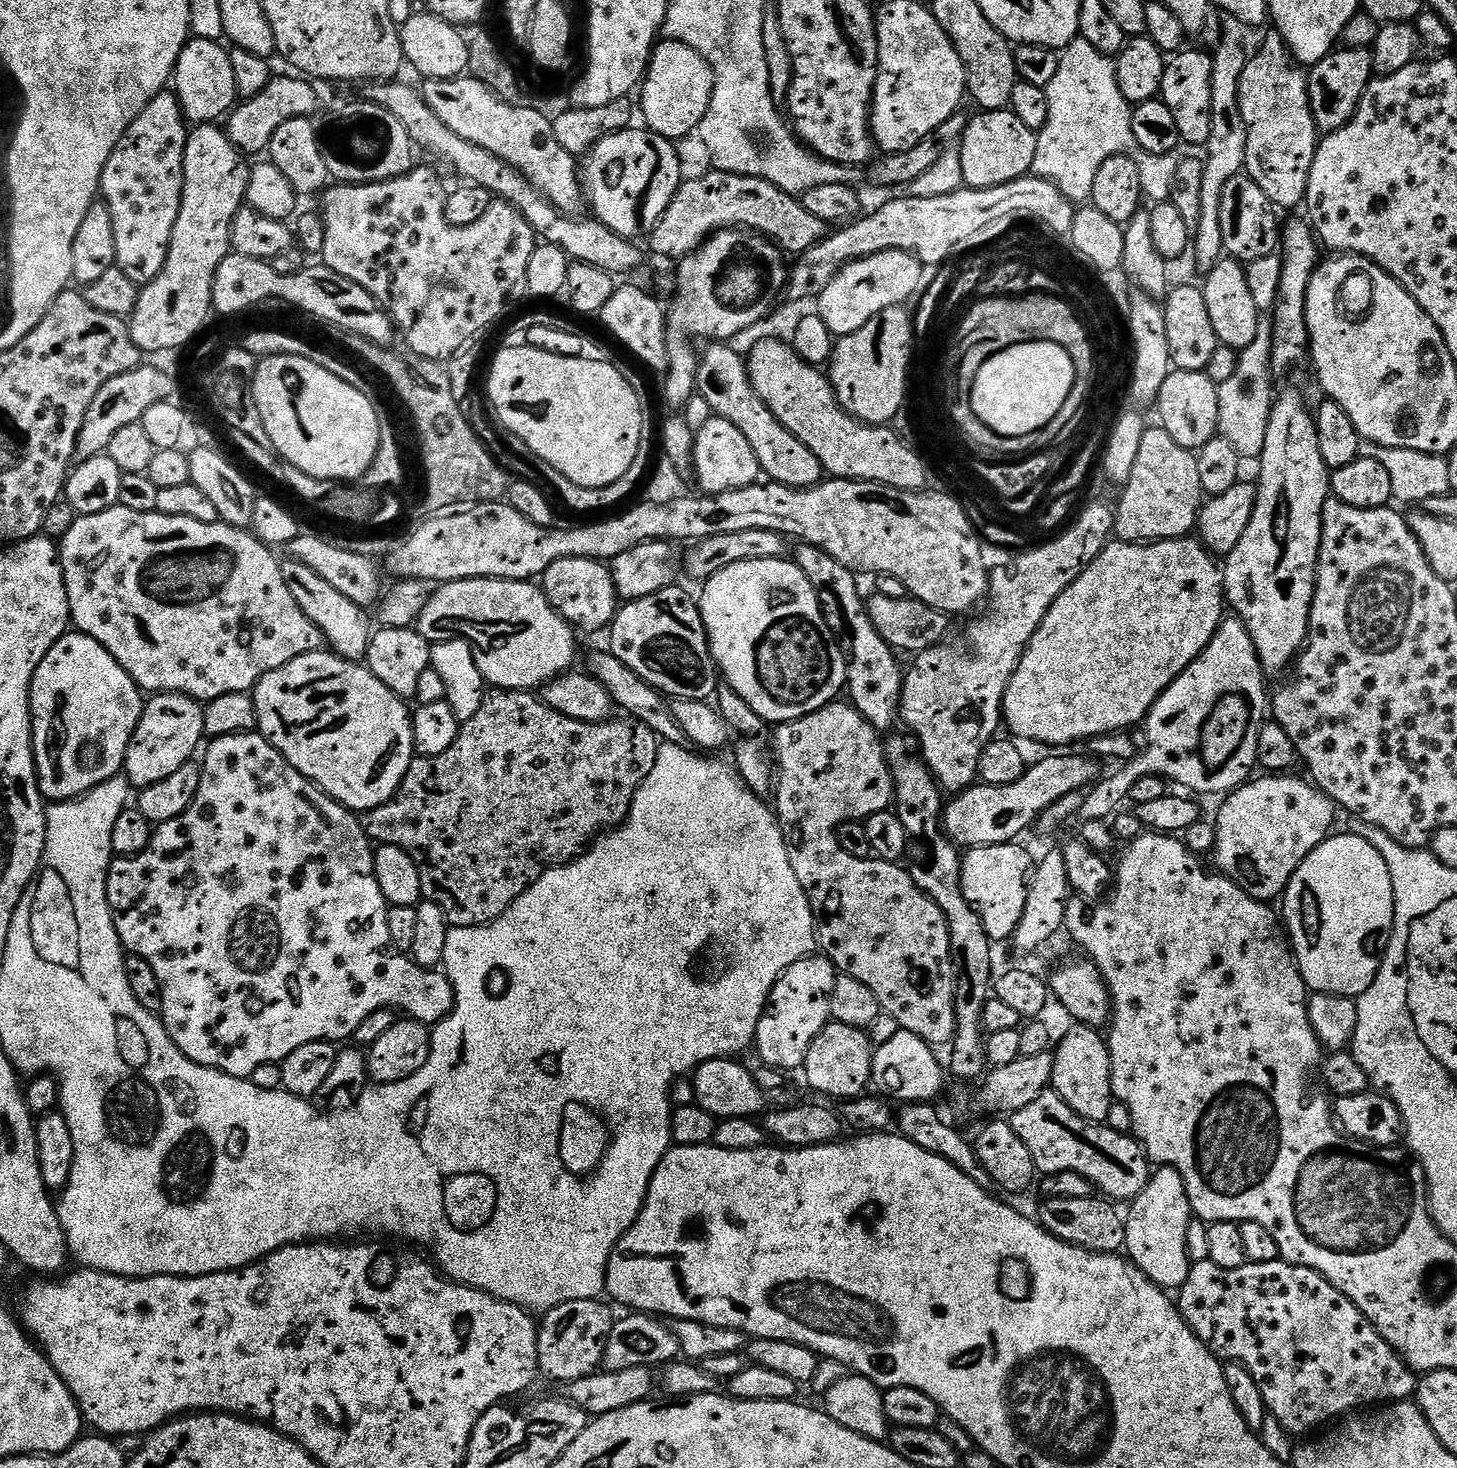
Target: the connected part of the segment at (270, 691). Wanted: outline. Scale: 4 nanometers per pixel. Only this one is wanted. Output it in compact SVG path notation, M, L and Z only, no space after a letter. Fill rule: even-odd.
M331 650L307 652L298 658L294 658L294 662L286 662L286 666L282 666L273 672L267 672L257 682L254 691L251 693L251 698L256 707L256 726L260 735L265 736L284 755L286 762L290 762L290 766L294 766L294 770L301 772L307 780L311 780L316 787L324 791L326 795L331 796L333 800L338 801L345 808L357 814L367 814L373 808L388 803L396 795L414 759L412 712L410 708L404 705L407 703L401 697L394 695L363 663L354 660L343 660L341 656L337 656Z

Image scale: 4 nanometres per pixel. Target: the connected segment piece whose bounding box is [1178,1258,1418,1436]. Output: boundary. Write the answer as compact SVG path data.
M1281 1258L1274 1262L1262 1262L1261 1264L1249 1262L1241 1268L1226 1270L1218 1267L1209 1259L1201 1260L1191 1265L1189 1277L1178 1290L1178 1307L1192 1333L1216 1355L1217 1360L1241 1364L1252 1375L1258 1390L1262 1390L1264 1405L1268 1408L1271 1419L1273 1421L1276 1419L1286 1431L1293 1432L1296 1436L1322 1427L1327 1420L1332 1420L1335 1416L1347 1417L1349 1414L1355 1413L1352 1411L1362 1407L1363 1404L1387 1406L1393 1402L1407 1401L1416 1395L1417 1373L1405 1364L1402 1357L1392 1349L1390 1342L1386 1342L1386 1338L1382 1338L1382 1334L1378 1334L1378 1330L1368 1321L1366 1314L1362 1314L1362 1310L1358 1310L1358 1306L1354 1306L1354 1302L1350 1302L1350 1298L1346 1298L1346 1294L1342 1294L1342 1290L1335 1288L1327 1278L1318 1274L1318 1270L1313 1268L1307 1268L1301 1264L1289 1264L1287 1260Z

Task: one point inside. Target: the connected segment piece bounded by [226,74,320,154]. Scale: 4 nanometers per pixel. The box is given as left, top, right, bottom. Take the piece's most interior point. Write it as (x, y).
(251, 124)

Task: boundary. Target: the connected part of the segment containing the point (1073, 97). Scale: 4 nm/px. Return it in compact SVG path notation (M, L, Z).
M1076 37L1063 49L1058 71L1054 74L1050 86L1045 88L1045 92L1049 113L1046 126L1039 129L1037 133L1034 162L1031 163L1033 175L1055 180L1068 200L1075 204L1082 204L1092 197L1095 175L1098 174L1102 163L1110 157L1124 155L1134 160L1138 175L1141 177L1142 190L1151 203L1167 203L1171 199L1175 171L1180 164L1179 157L1174 154L1151 155L1138 146L1132 124L1133 107L1118 87L1116 65L1111 57L1102 55L1083 37Z

